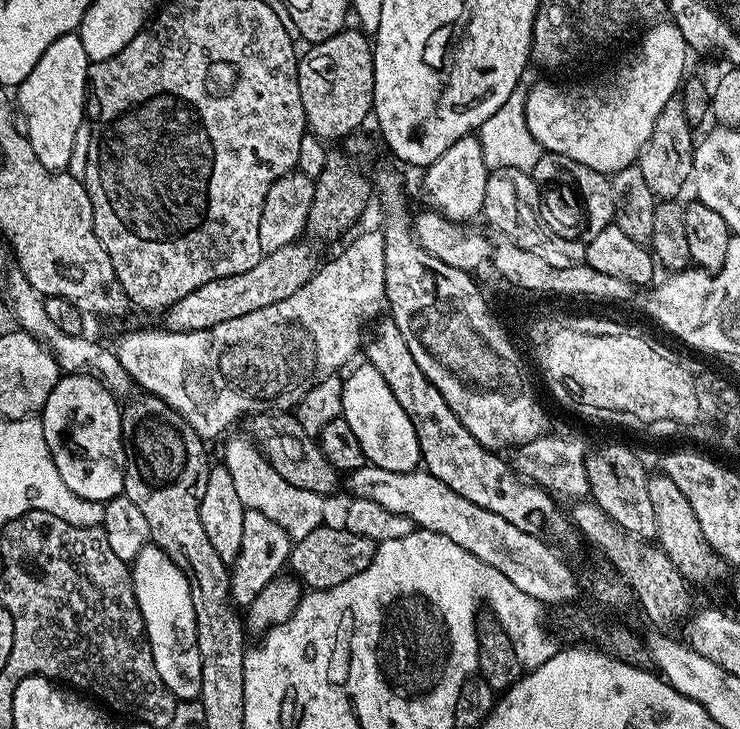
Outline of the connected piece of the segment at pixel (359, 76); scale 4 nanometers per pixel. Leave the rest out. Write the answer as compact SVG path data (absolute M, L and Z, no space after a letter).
M345 27L320 44L311 45L307 49L309 52L305 56L303 53L296 65L307 131L325 142L343 141L359 129L356 127L367 116L369 119L373 115L373 41L363 31L351 27Z

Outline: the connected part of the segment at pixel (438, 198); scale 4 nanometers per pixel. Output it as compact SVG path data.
M469 134L458 138L442 158L423 169L424 188L432 199L431 207L443 216L457 222L465 222L471 216L479 217L483 209L483 199L486 198L486 186L490 169L482 158L480 137Z

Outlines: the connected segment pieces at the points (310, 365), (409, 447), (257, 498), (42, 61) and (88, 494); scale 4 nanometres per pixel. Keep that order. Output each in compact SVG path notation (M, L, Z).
M379 231L364 232L353 244L348 244L332 261L321 263L320 268L298 290L298 294L290 294L290 298L282 298L282 302L274 302L274 306L262 306L262 310L254 310L250 314L242 314L242 318L230 318L230 322L218 322L218 326L210 326L206 330L190 330L189 332L172 332L166 326L160 328L144 328L141 332L128 332L117 344L114 344L114 351L118 362L132 375L133 385L137 389L143 390L149 396L157 396L165 400L170 407L200 435L200 439L211 442L215 436L220 436L239 416L243 418L251 417L258 412L286 412L295 409L300 399L308 393L318 382L322 382L328 376L335 376L341 370L340 367L355 354L361 351L360 331L364 328L364 315L372 312L375 308L385 307L386 297L384 294L384 242Z
M361 362L346 376L342 406L342 419L350 422L350 430L354 430L367 463L381 466L416 466L421 463L418 434L414 434L406 410L398 406L398 398L394 398L390 386L386 386L386 378L382 378L372 364Z
M247 435L236 436L225 446L222 464L230 470L230 478L234 478L238 498L242 498L245 509L258 510L260 514L266 514L266 518L278 522L278 526L282 526L294 542L306 538L325 523L325 497L314 490L302 490L286 482L286 478L282 478L282 474L270 466L270 462L264 459L260 449Z
M68 32L62 38L50 42L50 46L46 46L34 70L30 70L30 74L26 74L26 78L15 89L14 100L22 117L23 131L27 135L30 146L34 146L34 154L37 155L38 162L42 162L42 166L46 166L46 170L51 172L62 172L69 167L68 163L76 152L76 139L80 136L80 127L85 127L89 63L86 46L82 46L82 38L76 32Z
M64 374L54 386L50 398L46 398L42 409L46 446L50 446L50 454L54 458L54 466L58 466L58 474L62 474L62 482L78 494L83 500L99 500L107 502L121 495L124 491L124 439L120 425L121 405L112 391L101 380L87 374Z

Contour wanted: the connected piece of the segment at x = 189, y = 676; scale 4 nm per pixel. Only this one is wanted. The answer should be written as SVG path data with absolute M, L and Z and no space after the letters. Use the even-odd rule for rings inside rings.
M155 546L143 548L141 552L136 555L135 560L131 561L130 571L132 573L134 594L136 595L136 601L138 602L138 610L144 619L146 634L148 635L148 641L150 642L150 650L154 654L154 666L158 666L158 674L162 677L162 682L166 682L166 686L175 694L177 701L199 700L200 691L202 690L202 662L200 661L200 655L198 654L198 634L196 633L196 623L194 622L194 602L190 602L190 586L192 583L188 581L184 571L178 567L178 565L173 562L161 548Z

